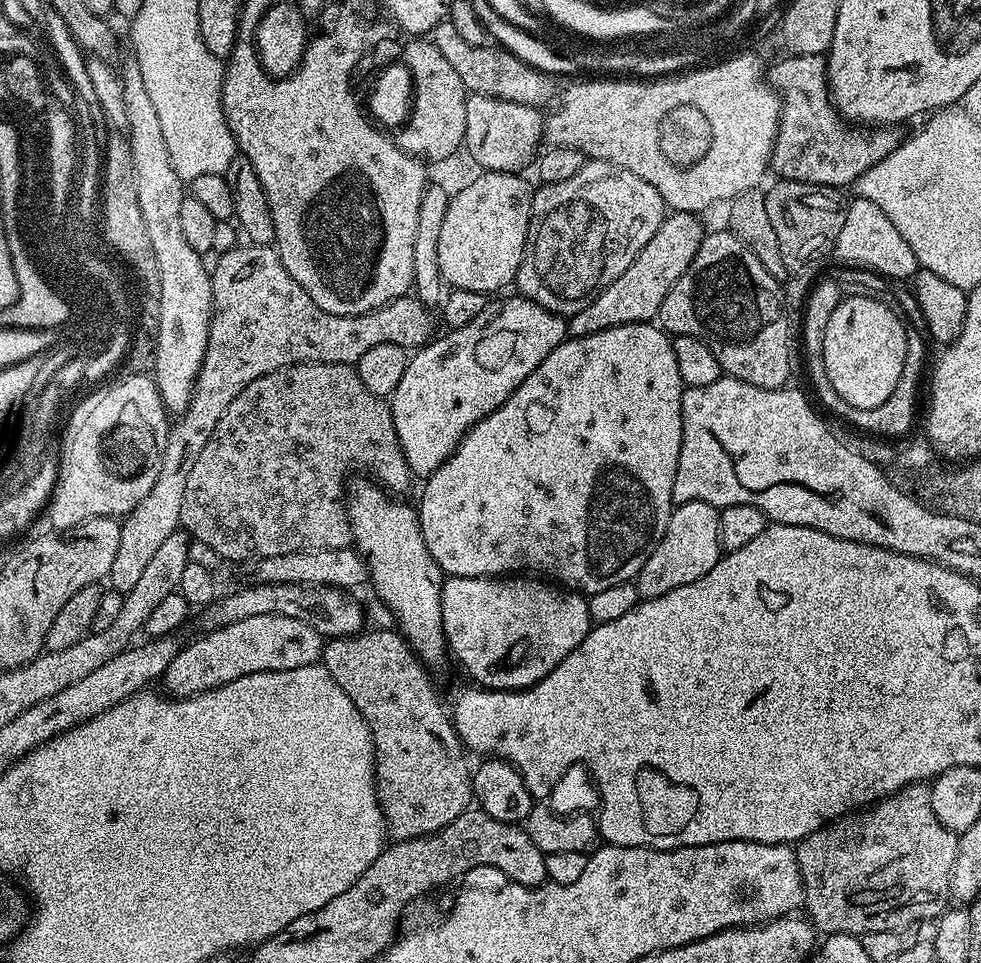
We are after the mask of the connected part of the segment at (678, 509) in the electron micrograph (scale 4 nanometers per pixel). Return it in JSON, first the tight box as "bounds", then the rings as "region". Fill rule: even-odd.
{"bounds":[634,502,720,600],"region":[[[686,502],[677,504],[672,509],[672,517],[666,522],[666,530],[654,546],[650,558],[634,577],[634,583],[641,597],[645,600],[658,598],[662,594],[670,594],[670,590],[678,590],[678,586],[686,586],[702,574],[710,574],[720,560],[720,509],[706,502]]]}

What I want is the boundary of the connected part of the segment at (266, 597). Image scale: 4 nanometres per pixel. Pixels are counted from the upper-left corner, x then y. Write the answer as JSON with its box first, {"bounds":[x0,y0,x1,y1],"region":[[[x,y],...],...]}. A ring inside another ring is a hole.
{"bounds":[200,584,364,638],"region":[[[256,584],[244,586],[244,589],[225,593],[222,599],[216,599],[201,609],[200,630],[213,632],[226,626],[236,625],[246,618],[260,617],[262,614],[292,617],[310,625],[322,638],[354,636],[363,631],[364,612],[351,597],[351,593],[339,588],[326,587],[324,584]]]}

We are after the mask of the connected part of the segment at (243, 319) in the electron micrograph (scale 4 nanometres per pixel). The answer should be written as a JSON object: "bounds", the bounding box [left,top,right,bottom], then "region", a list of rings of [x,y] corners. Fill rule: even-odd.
{"bounds":[110,246,436,594],"region":[[[237,246],[220,254],[218,268],[211,274],[212,278],[212,321],[208,331],[208,345],[196,385],[188,407],[171,421],[168,429],[168,441],[162,458],[162,470],[158,474],[158,482],[150,489],[150,494],[134,506],[134,510],[123,517],[118,538],[118,554],[114,554],[114,566],[110,573],[111,587],[123,594],[130,591],[134,582],[142,575],[143,568],[149,564],[150,558],[158,551],[158,546],[170,538],[181,527],[180,507],[186,494],[186,474],[190,474],[190,466],[198,458],[202,446],[214,434],[214,426],[218,426],[218,418],[226,414],[230,402],[250,386],[262,374],[270,374],[279,368],[291,364],[350,364],[356,365],[358,358],[379,344],[393,344],[409,350],[419,350],[433,339],[436,324],[432,321],[433,309],[415,295],[399,296],[396,300],[384,304],[381,308],[370,310],[357,316],[339,316],[330,314],[318,306],[314,306],[314,298],[290,278],[286,266],[282,266],[280,256],[272,246]]]}

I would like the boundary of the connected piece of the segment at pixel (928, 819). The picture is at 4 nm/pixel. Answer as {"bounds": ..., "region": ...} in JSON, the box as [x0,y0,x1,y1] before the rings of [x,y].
{"bounds":[795,782,960,937],"region":[[[917,782],[914,784],[908,784],[904,788],[900,788],[897,792],[893,792],[890,796],[885,796],[876,801],[871,806],[865,806],[855,812],[850,812],[846,816],[841,816],[838,820],[833,820],[830,824],[823,824],[818,830],[814,830],[811,834],[804,837],[803,840],[799,841],[795,845],[796,849],[796,861],[798,862],[798,870],[800,871],[800,877],[804,883],[804,903],[803,907],[808,908],[806,911],[807,919],[811,920],[813,925],[821,933],[824,934],[850,934],[851,936],[862,937],[867,932],[873,932],[874,930],[898,930],[899,928],[911,928],[919,925],[919,920],[929,920],[929,922],[935,921],[944,912],[945,908],[949,907],[950,904],[950,870],[954,870],[954,858],[958,858],[958,842],[960,841],[959,835],[950,830],[946,830],[946,826],[942,826],[942,822],[938,822],[938,817],[934,814],[934,806],[930,806],[930,794],[932,793],[931,787],[927,783]]]}

